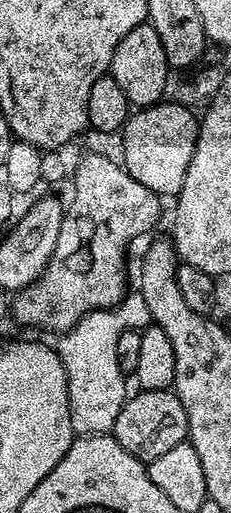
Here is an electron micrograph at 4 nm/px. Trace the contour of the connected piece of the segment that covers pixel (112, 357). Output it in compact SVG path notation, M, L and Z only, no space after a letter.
M130 291L120 299L120 303L84 315L69 331L57 338L58 357L64 363L68 379L68 399L75 434L106 435L113 430L116 415L120 415L120 407L128 396L127 378L116 360L116 343L124 331L141 331L149 324L148 303L144 303L141 293Z

